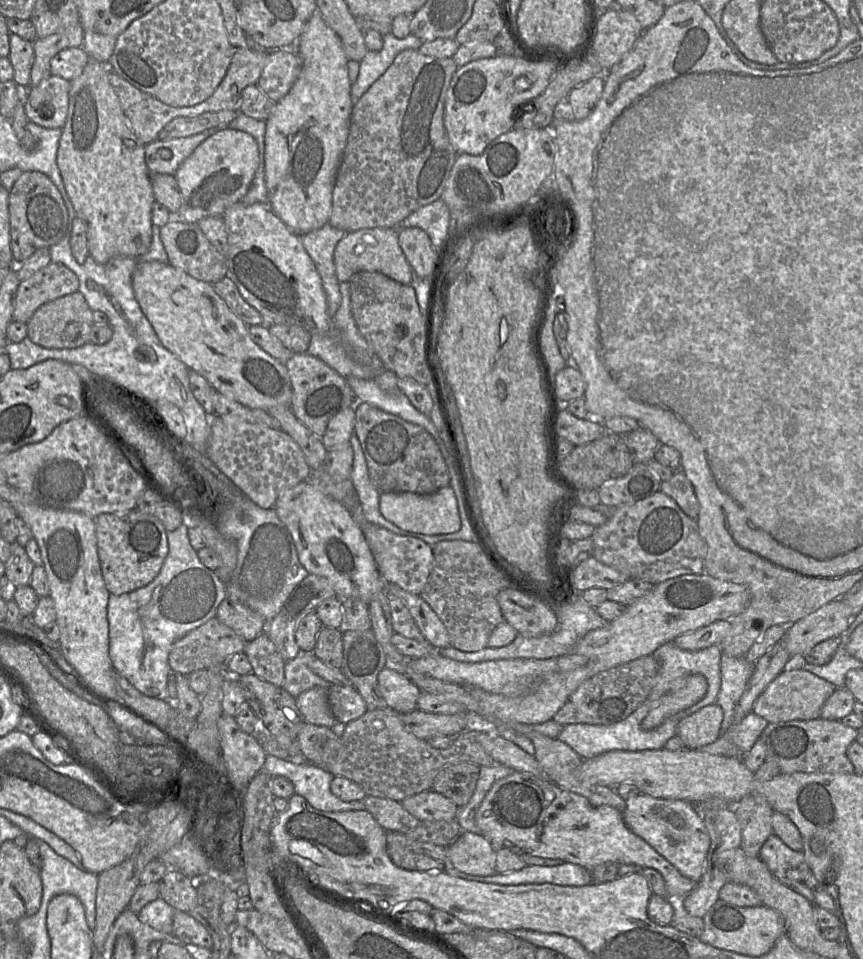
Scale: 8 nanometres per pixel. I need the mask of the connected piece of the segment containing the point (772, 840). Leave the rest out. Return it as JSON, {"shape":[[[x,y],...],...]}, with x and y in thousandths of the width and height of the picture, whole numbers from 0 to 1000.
{"shape":[[[895,870],[883,881],[878,893],[891,905],[893,910],[906,921],[914,925],[932,923],[933,917],[941,911],[930,887],[920,887],[904,874]]]}

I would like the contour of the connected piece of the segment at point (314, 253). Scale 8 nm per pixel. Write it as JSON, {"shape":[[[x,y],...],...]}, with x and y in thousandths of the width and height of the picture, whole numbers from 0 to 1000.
{"shape":[[[378,233],[372,238],[348,246],[353,261],[372,289],[379,312],[379,323],[384,331],[387,331],[395,317],[393,293],[387,275],[387,261],[402,243]]]}

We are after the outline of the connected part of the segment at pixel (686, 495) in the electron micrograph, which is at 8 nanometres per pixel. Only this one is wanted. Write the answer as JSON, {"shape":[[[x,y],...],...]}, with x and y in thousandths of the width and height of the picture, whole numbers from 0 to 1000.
{"shape":[[[790,490],[781,491],[775,501],[766,503],[765,512],[779,519],[796,538],[808,542],[810,523],[803,506]]]}

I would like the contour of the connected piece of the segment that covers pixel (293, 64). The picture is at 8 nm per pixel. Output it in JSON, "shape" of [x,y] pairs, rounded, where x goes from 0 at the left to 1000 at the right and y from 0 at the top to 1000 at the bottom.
{"shape":[[[329,51],[314,52],[298,89],[320,107],[336,95],[348,71],[349,63],[344,54],[336,55]]]}

